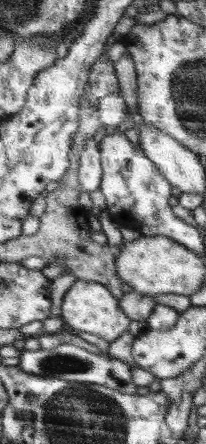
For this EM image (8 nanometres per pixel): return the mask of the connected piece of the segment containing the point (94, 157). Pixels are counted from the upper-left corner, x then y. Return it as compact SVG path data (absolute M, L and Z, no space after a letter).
M93 138L87 140L79 155L78 180L82 190L87 193L97 191L102 180L100 149L97 149L97 145Z

